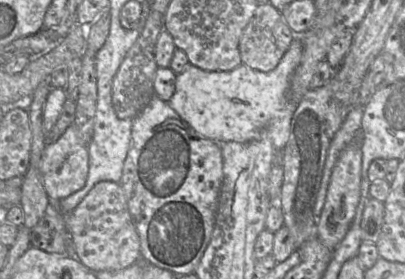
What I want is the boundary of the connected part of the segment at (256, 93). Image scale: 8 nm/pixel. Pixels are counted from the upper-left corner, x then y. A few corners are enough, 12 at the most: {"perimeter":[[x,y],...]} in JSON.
{"perimeter":[[296,35],[268,72],[176,74],[168,104],[206,139],[288,141]]}

